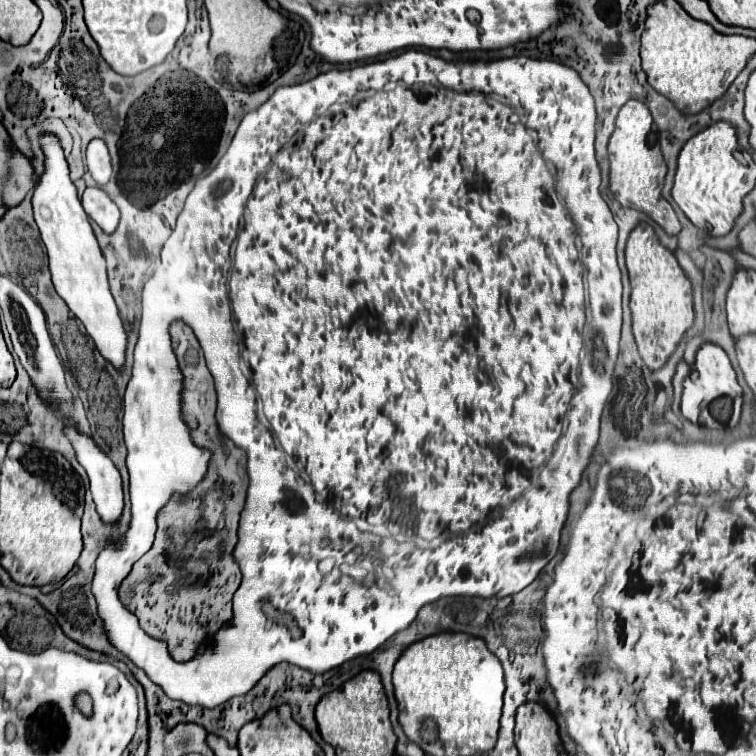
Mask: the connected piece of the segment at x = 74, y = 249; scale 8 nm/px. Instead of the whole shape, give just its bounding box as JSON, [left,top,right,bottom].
[33,132,127,368]

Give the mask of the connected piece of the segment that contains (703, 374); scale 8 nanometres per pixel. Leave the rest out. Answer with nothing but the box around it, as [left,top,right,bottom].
[681,344,741,428]

